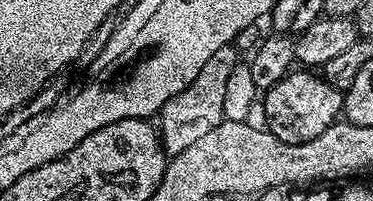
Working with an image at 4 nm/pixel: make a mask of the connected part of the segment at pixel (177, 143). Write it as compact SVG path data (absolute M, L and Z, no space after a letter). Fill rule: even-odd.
M234 44L220 46L214 56L203 65L199 75L181 93L169 98L167 105L159 113L159 134L168 156L178 155L190 145L195 145L204 134L224 122L223 102L227 80L239 64L239 52Z

